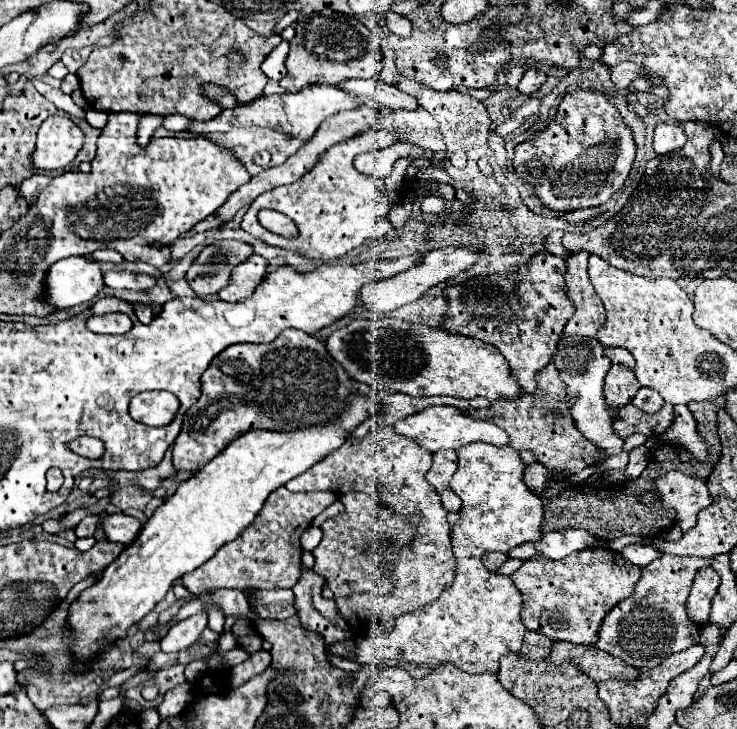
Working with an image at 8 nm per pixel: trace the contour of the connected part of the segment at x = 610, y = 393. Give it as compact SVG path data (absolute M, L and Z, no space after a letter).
M614 364L608 374L606 374L606 384L604 384L604 396L610 406L624 406L632 402L640 388L640 382L636 380L634 370L628 366Z

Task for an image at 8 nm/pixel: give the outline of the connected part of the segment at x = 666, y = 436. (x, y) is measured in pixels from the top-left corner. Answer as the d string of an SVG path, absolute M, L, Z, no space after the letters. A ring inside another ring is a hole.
M674 406L674 422L672 426L662 434L662 440L668 444L686 446L698 460L706 460L708 450L702 438L696 432L696 420L688 406Z

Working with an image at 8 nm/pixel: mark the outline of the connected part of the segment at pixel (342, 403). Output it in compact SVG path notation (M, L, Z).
M286 328L274 342L270 344L236 344L228 346L228 350L220 352L208 366L202 378L202 396L200 400L182 416L182 430L174 442L174 468L176 470L188 470L198 472L202 470L214 456L218 456L232 440L238 436L250 432L250 430L294 430L294 428L308 428L308 426L328 426L336 424L338 416L348 406L348 396L376 396L384 404L382 410L368 420L364 420L356 430L350 432L350 436L366 436L372 430L380 430L380 426L396 424L398 420L416 414L432 404L448 404L462 410L468 408L484 408L490 402L486 398L446 398L446 396L426 396L426 398L414 398L402 392L378 392L372 386L358 384L352 378L346 376L344 368L328 354L324 342L312 338L310 334L304 334L296 328Z

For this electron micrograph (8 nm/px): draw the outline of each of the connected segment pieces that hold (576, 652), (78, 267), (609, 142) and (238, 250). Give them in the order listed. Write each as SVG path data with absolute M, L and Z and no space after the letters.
M554 642L552 662L576 662L580 670L584 670L594 682L604 682L604 680L624 680L632 682L638 676L638 670L628 666L624 660L610 656L604 650L598 650L596 646L576 646L572 642Z
M72 256L50 266L44 280L42 300L60 310L96 298L102 288L104 280L98 264Z
M592 90L568 92L560 100L558 112L550 124L534 132L528 140L518 144L518 148L536 148L536 156L544 164L544 174L536 178L524 164L514 164L514 172L518 176L522 174L522 180L532 186L542 206L558 212L608 202L612 194L624 186L636 154L632 128L624 124L614 105Z
M220 240L206 246L190 264L186 282L200 298L208 298L228 284L232 268L254 254L252 244L240 240Z

